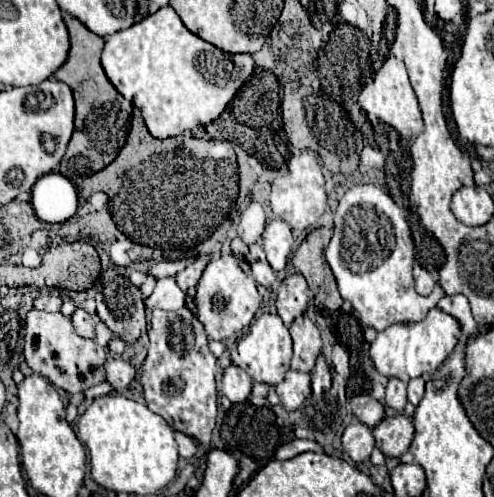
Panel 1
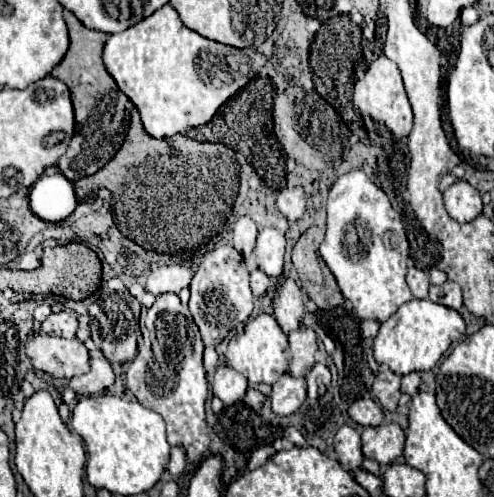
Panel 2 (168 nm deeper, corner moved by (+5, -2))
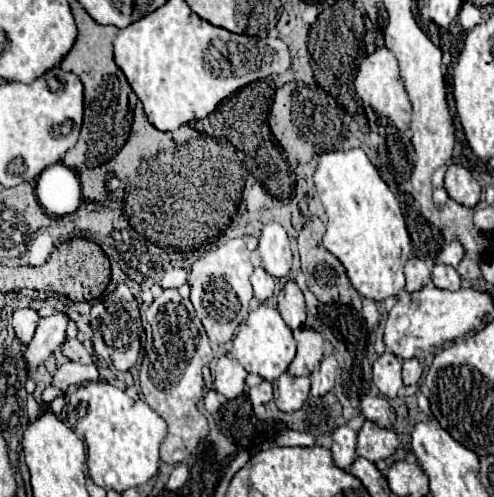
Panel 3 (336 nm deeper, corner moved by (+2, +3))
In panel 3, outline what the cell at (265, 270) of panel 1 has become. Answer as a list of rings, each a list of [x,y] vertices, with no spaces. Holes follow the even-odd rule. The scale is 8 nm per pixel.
[[[256,268],[252,272],[252,276],[250,276],[250,282],[252,282],[252,288],[254,288],[254,298],[258,302],[264,302],[264,300],[268,300],[274,294],[276,280],[264,268]]]

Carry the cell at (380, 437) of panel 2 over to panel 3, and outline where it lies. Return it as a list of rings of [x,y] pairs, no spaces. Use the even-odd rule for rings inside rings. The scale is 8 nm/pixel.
[[[366,420],[356,434],[358,434],[356,454],[362,456],[362,458],[368,458],[370,462],[388,458],[400,444],[394,430],[380,428],[370,420]]]

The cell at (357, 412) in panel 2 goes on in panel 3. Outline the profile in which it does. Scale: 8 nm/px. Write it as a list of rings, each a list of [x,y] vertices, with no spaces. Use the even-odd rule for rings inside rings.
[[[364,396],[362,398],[362,414],[366,420],[378,424],[380,428],[394,428],[396,412],[390,402],[382,396]]]

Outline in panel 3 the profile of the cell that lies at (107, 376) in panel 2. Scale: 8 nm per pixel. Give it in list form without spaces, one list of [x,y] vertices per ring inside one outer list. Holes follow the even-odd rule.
[[[66,362],[52,376],[52,386],[66,392],[66,388],[72,384],[86,384],[92,380],[98,380],[98,368],[94,364]]]

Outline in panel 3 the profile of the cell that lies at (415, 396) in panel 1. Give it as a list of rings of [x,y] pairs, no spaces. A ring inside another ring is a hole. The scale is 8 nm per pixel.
[[[408,358],[402,362],[402,382],[404,386],[414,386],[422,376],[422,366],[416,358]]]

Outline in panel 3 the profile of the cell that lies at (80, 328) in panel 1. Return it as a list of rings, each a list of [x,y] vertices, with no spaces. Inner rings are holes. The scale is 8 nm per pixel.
[[[60,312],[48,316],[48,318],[42,318],[38,322],[36,334],[22,354],[26,370],[36,370],[66,340],[66,336],[64,336],[66,326],[68,326],[68,318]]]

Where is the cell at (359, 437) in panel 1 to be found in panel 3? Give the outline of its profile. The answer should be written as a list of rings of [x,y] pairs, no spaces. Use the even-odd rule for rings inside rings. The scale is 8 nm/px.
[[[340,426],[332,434],[332,460],[334,466],[342,470],[350,470],[352,462],[356,460],[356,432],[350,426]]]

